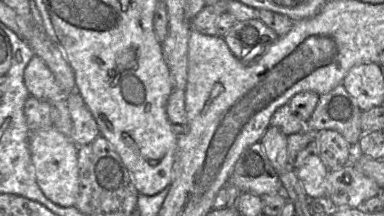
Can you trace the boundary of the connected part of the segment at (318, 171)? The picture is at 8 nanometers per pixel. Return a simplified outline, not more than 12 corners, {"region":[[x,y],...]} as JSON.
{"region":[[311,154],[295,170],[306,194],[324,199],[329,169]]}

